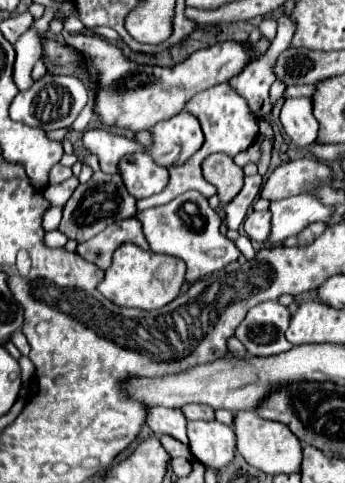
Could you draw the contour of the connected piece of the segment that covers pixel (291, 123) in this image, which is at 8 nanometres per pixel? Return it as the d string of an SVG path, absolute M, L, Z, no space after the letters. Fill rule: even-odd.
M286 99L280 111L280 123L294 145L308 147L316 141L318 129L312 129L312 125L316 125L312 117L312 99Z

